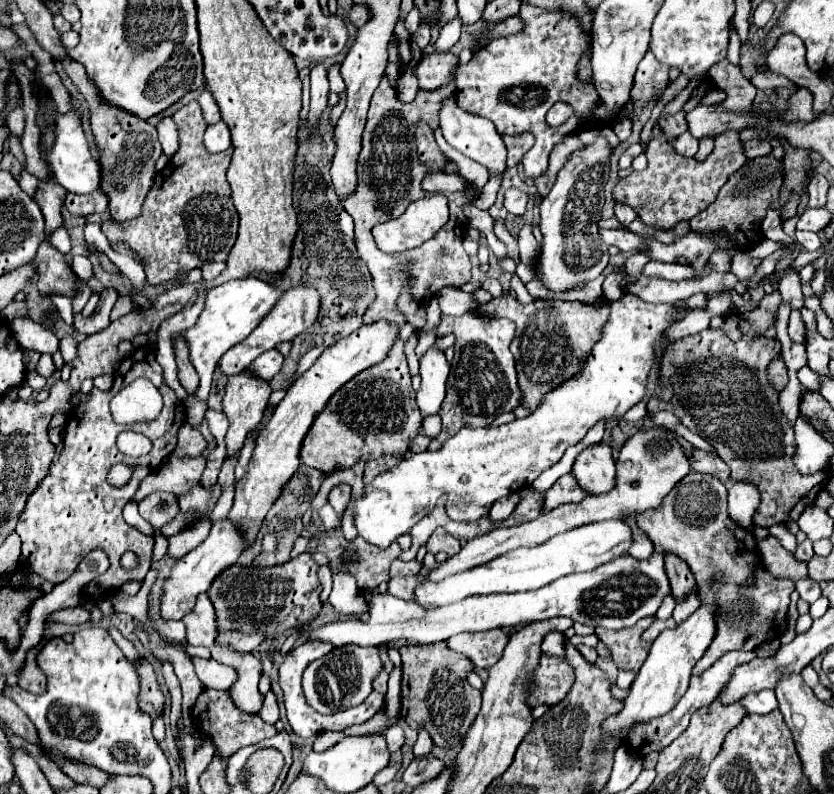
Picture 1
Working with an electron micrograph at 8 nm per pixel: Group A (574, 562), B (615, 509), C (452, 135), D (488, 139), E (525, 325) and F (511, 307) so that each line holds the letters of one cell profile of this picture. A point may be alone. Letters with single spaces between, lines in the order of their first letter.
A
B
C D
E F

